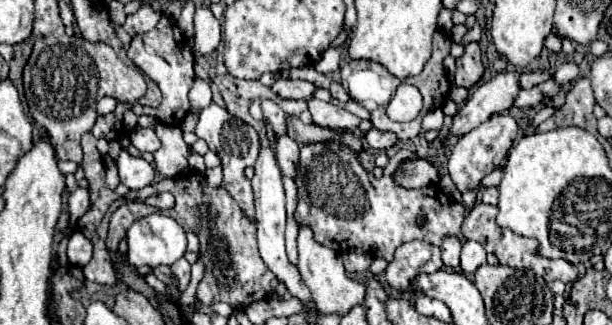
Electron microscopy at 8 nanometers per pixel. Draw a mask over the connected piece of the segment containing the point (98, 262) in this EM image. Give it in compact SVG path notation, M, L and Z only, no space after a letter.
M120 198L114 201L104 215L99 229L97 229L97 237L93 239L93 259L83 267L83 273L85 273L85 277L87 277L89 281L107 283L107 285L111 285L111 283L117 281L111 255L109 255L109 251L107 251L107 247L105 247L105 238L112 214L125 203L126 198Z

